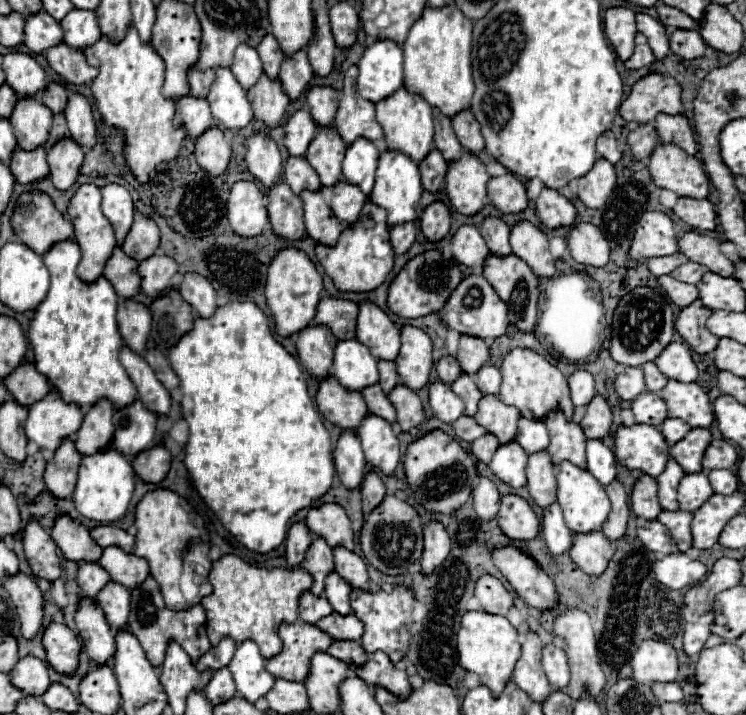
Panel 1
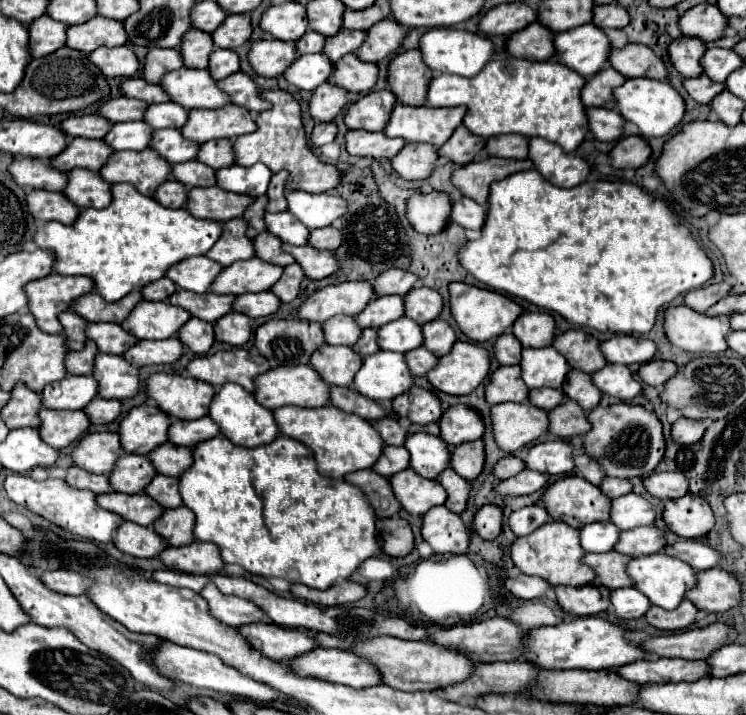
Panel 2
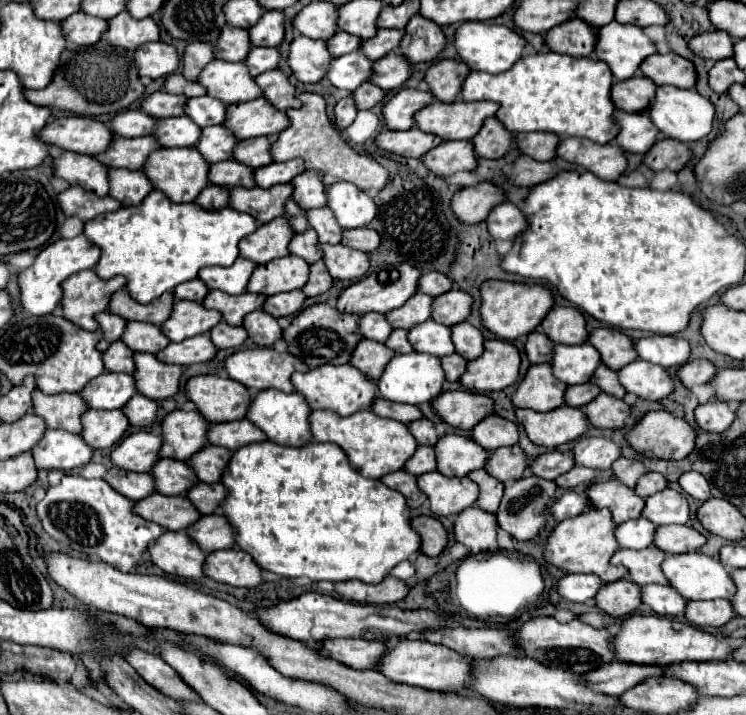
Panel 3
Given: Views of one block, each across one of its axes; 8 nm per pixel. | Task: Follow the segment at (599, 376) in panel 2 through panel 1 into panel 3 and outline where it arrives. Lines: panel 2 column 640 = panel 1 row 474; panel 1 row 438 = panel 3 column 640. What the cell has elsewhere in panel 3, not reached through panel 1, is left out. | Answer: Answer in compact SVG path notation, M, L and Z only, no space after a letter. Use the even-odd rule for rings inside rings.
M634 360L618 370L618 380L626 392L632 392L644 400L662 400L674 390L670 374L664 368L644 360Z

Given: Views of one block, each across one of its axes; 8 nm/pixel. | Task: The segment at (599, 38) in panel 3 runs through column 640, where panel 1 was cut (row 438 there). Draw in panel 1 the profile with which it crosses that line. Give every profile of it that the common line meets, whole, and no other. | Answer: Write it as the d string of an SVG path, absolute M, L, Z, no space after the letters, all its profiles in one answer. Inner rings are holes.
M54 388L28 408L26 436L40 448L54 452L66 436L76 434L84 418L84 412L76 404L66 404Z

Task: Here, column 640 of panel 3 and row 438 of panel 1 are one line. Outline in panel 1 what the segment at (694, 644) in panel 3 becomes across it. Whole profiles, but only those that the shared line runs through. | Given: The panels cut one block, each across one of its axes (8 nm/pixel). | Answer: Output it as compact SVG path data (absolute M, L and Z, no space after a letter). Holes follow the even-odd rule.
M650 424L618 426L614 452L618 464L630 470L642 470L648 476L660 476L670 458L670 446L660 430Z

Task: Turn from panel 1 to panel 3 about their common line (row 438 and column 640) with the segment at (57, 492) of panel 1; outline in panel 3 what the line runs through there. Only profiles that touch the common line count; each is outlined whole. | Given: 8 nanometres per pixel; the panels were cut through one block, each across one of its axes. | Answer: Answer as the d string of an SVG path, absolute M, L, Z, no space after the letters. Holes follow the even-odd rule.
M672 52L648 56L648 60L644 60L644 64L640 64L640 70L656 86L670 84L676 88L692 88L696 84L694 64Z

